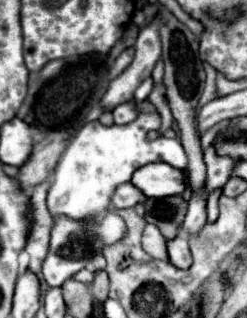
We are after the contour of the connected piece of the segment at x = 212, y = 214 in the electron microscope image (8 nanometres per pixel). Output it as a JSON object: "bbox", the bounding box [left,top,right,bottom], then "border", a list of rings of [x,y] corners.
{"bbox":[207,188,222,223],"border":[[[222,188],[213,191],[207,201],[207,222],[213,223],[219,216],[218,200],[222,194]]]}

